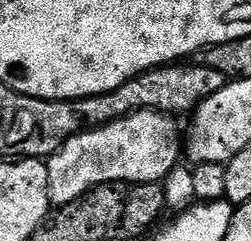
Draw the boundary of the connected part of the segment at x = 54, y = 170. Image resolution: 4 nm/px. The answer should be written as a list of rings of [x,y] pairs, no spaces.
[[[132,111],[124,119],[113,121],[92,131],[69,137],[57,153],[46,160],[49,169],[49,197],[55,207],[81,197],[89,189],[106,183],[159,183],[181,159],[181,127],[176,120],[161,111]]]

